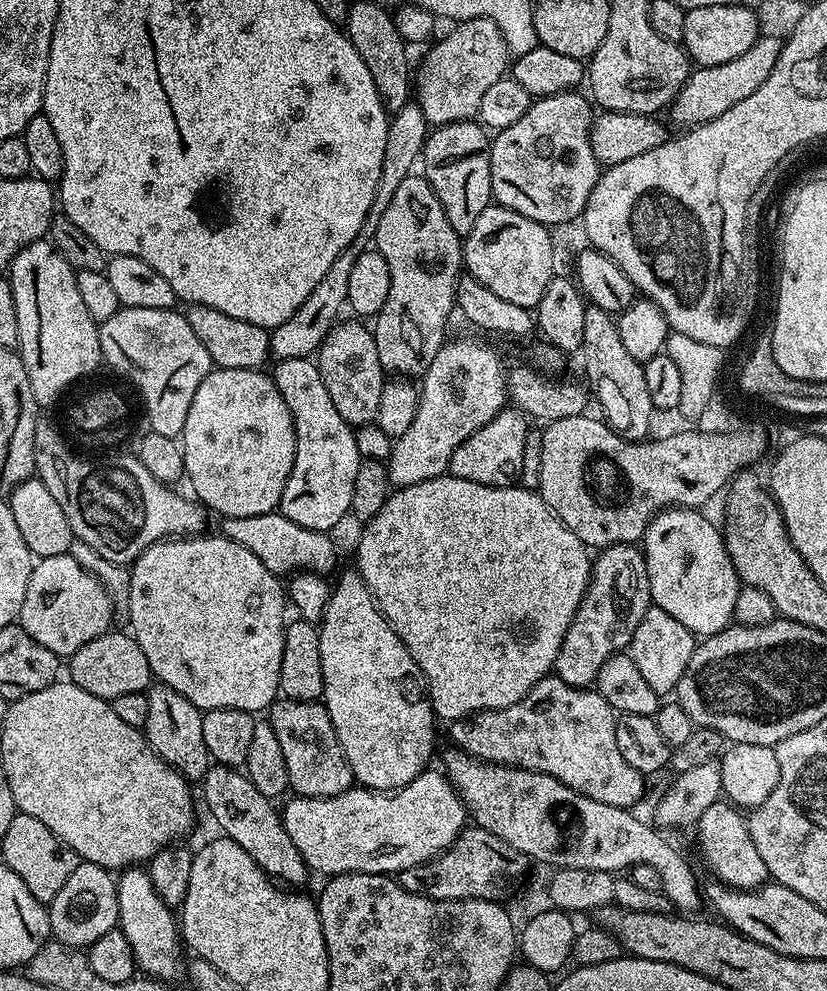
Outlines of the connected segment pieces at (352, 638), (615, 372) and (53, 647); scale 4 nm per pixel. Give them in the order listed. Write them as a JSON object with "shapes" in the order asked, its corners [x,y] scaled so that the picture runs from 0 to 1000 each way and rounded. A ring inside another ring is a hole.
{"shapes":[[[[429,575],[414,577],[405,582],[405,584],[407,583],[406,589],[404,585],[400,590],[401,598],[399,599],[399,607],[394,612],[394,620],[385,630],[387,635],[387,655],[389,656],[389,684],[392,685],[389,709],[393,716],[399,720],[399,729],[404,729],[404,741],[409,741],[409,749],[418,761],[418,769],[423,769],[427,788],[432,792],[450,796],[452,799],[478,799],[480,795],[501,789],[501,785],[505,785],[505,781],[514,779],[521,772],[518,770],[521,769],[522,758],[527,755],[530,724],[522,716],[522,708],[518,704],[518,691],[513,689],[513,681],[505,672],[505,668],[501,668],[501,664],[496,660],[496,656],[491,656],[486,644],[481,644],[481,640],[472,632],[472,628],[459,619],[455,604],[450,602],[450,596],[445,594],[434,577]]],[[[711,309],[705,326],[704,345],[706,375],[711,378],[709,387],[719,407],[722,404],[730,415],[729,423],[753,444],[778,445],[785,439],[784,431],[787,430],[791,419],[786,390],[781,390],[779,368],[762,361],[758,356],[757,349],[747,338],[741,316]]],[[[87,561],[47,563],[39,571],[22,629],[36,644],[41,644],[41,648],[56,652],[56,656],[68,662],[85,664],[99,656],[104,648],[114,648],[114,644],[137,633],[135,608],[135,598],[123,591],[115,579],[94,571]]]]}

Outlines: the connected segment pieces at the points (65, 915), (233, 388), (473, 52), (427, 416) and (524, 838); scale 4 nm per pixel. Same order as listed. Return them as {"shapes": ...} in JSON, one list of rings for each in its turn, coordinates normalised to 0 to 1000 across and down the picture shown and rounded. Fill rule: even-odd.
{"shapes":[[[[98,870],[89,882],[80,886],[80,894],[70,898],[70,906],[65,906],[57,917],[62,948],[88,959],[104,959],[110,953],[119,951],[119,947],[123,947],[128,938],[141,935],[145,919],[137,881],[117,872]]],[[[261,371],[243,385],[235,398],[235,406],[230,406],[220,451],[226,487],[232,487],[236,504],[253,518],[262,517],[266,523],[307,523],[307,519],[333,517],[339,512],[341,494],[346,494],[346,482],[351,482],[356,470],[358,435],[353,415],[346,410],[341,398],[336,398],[336,390],[323,374]]],[[[588,17],[559,20],[550,25],[551,28],[543,36],[537,36],[513,57],[508,65],[508,74],[501,77],[501,104],[510,111],[515,123],[520,127],[531,127],[554,123],[555,121],[570,121],[580,112],[583,95],[597,87],[597,83],[611,80],[617,69],[617,53],[614,44],[607,38],[607,30],[597,21]]],[[[556,339],[553,343],[538,342],[537,348],[525,357],[525,365],[513,374],[505,387],[508,401],[501,414],[501,426],[491,434],[491,438],[478,441],[474,459],[467,465],[469,487],[479,492],[501,490],[505,486],[515,486],[520,482],[530,482],[542,476],[544,462],[549,462],[549,454],[573,438],[593,422],[597,422],[612,410],[615,403],[612,386],[612,370],[605,359],[590,347],[574,343],[571,339]]],[[[550,753],[543,756],[537,763],[534,775],[544,790],[550,793],[574,835],[588,837],[597,842],[597,846],[607,846],[607,850],[622,854],[622,858],[636,862],[644,869],[654,868],[672,876],[733,878],[750,882],[753,881],[750,880],[753,876],[755,879],[762,878],[769,872],[791,874],[800,885],[800,900],[805,906],[810,906],[814,917],[822,922],[845,921],[842,919],[846,912],[849,916],[849,892],[848,889],[842,889],[842,880],[837,877],[836,870],[803,845],[807,843],[802,839],[794,838],[787,830],[784,832],[781,828],[773,827],[768,818],[733,813],[733,809],[723,809],[704,799],[696,799],[689,793],[675,789],[675,785],[665,785],[665,781],[618,775],[615,771],[589,771],[586,767],[573,765]]]]}

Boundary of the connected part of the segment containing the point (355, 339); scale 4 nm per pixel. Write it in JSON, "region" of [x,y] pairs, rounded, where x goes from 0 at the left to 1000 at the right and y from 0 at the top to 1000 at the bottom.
{"region":[[[417,322],[409,325],[394,337],[387,347],[385,366],[389,385],[394,385],[394,395],[404,406],[409,418],[418,427],[434,430],[449,428],[457,418],[457,405],[462,402],[462,394],[467,386],[467,376],[462,365],[457,365],[457,349],[450,340],[451,332],[434,322]]]}

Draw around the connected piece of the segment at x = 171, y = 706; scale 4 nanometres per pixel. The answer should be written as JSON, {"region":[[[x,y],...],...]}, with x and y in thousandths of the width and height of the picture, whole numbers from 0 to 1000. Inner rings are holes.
{"region":[[[192,688],[185,689],[179,695],[181,716],[177,724],[177,733],[172,736],[179,744],[180,753],[198,766],[207,775],[219,779],[229,789],[245,788],[249,777],[254,774],[254,764],[249,757],[249,748],[244,746],[244,718],[215,696],[206,696],[206,692]]]}

